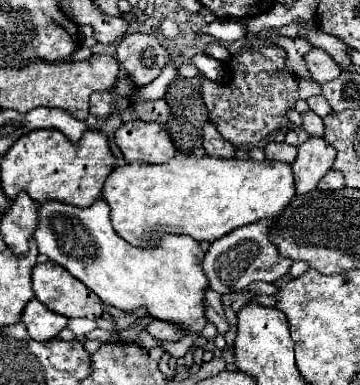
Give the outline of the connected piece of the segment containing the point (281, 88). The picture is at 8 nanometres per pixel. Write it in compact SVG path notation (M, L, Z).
M279 46L241 50L235 54L229 80L223 84L203 80L203 102L209 110L209 118L233 146L257 146L271 132L287 128L287 110L297 102L297 78L287 72L273 74L283 68L285 58L287 52Z

